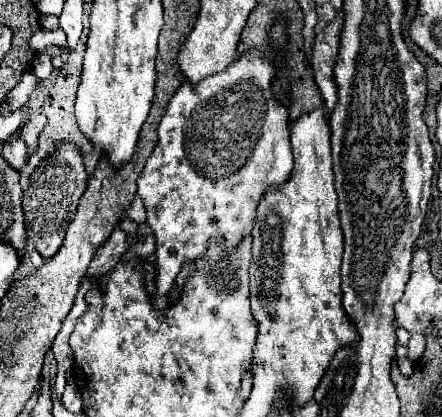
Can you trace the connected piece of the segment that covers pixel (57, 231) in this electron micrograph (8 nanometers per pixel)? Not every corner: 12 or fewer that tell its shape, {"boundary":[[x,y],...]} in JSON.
{"boundary":[[58,143],[22,195],[26,235],[44,259],[62,247],[88,175]]}

